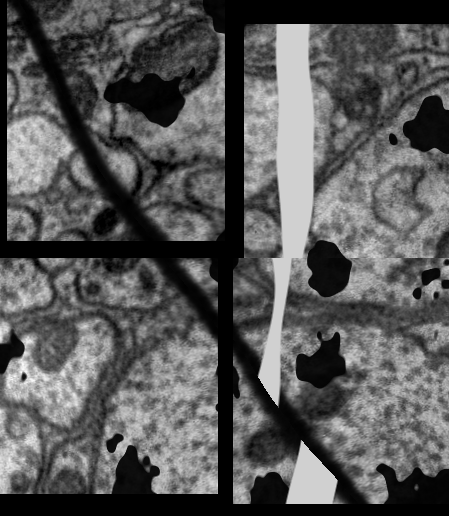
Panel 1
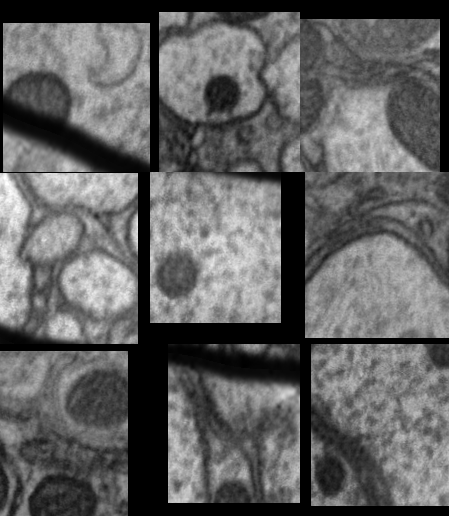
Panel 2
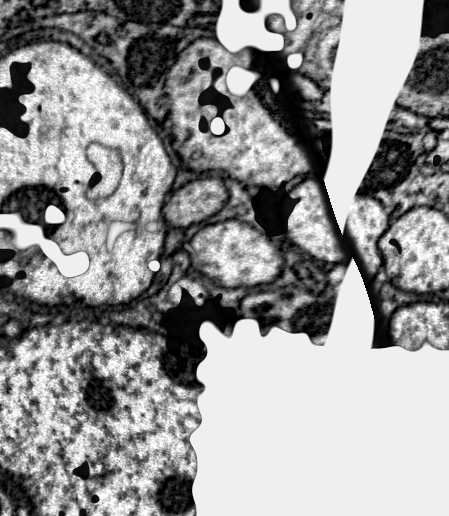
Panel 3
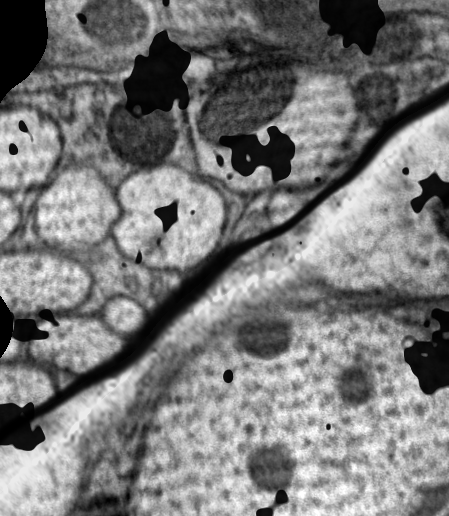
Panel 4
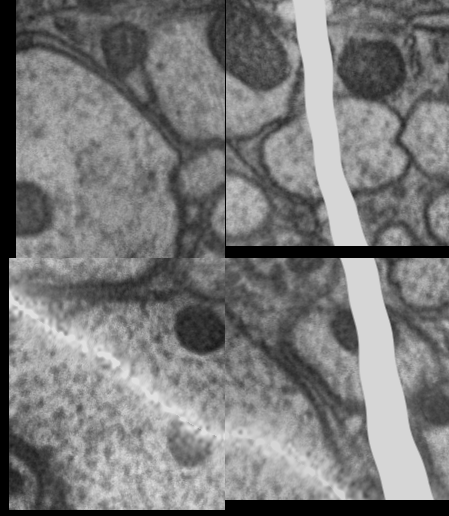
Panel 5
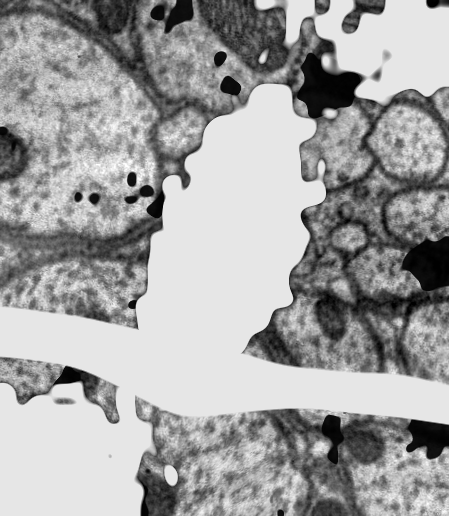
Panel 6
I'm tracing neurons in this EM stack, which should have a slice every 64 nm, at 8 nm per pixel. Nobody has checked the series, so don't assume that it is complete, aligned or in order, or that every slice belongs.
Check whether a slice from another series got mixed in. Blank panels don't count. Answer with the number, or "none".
none

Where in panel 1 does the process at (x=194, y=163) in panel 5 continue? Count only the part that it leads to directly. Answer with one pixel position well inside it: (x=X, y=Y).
(x=255, y=229)

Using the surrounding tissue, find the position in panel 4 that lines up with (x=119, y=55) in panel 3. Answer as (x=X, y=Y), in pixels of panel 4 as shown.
(x=401, y=99)

